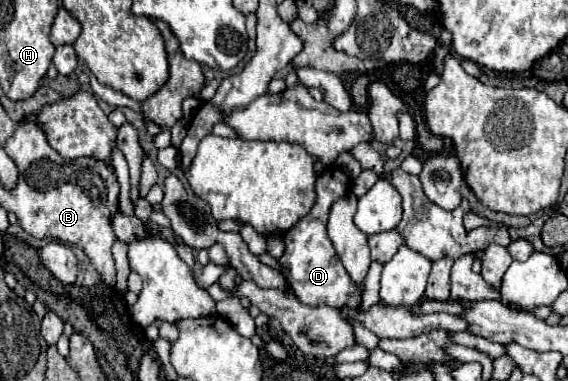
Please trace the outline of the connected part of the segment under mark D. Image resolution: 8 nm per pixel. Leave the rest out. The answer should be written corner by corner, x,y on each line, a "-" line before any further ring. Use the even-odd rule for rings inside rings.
333,165
333,169
325,169
317,177
317,185
315,185
317,201
315,201
313,209
295,227
291,227
283,237
285,253
279,259
279,263
283,267
283,275
291,287
291,293
297,295
297,299
305,305
311,305
311,307
329,305
329,307
337,307
337,309
343,305
349,305
349,307
361,305
361,289
349,279
347,271
343,269
341,261
337,259
337,253
327,235
329,211
331,211
333,203
337,199
341,199
341,195
349,193
349,187
351,187
351,177
341,167

